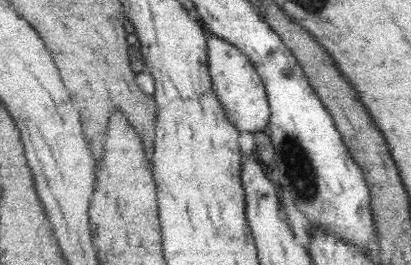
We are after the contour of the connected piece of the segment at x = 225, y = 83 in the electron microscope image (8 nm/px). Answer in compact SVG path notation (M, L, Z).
M215 35L208 38L209 71L212 74L216 96L224 105L229 121L241 132L265 131L272 120L272 106L268 100L268 90L264 78L260 76L256 66L236 45L231 45L224 38Z

